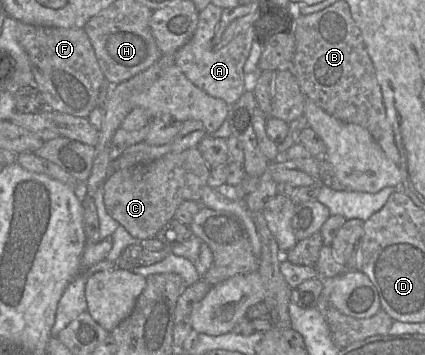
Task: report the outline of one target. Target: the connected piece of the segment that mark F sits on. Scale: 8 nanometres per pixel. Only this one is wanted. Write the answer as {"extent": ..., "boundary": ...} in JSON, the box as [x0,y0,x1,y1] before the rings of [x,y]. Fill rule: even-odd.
{"extent":[17,21,108,118],"boundary":[[[17,21],[17,40],[29,57],[47,109],[87,118],[98,106],[101,89],[108,84],[84,28],[46,27]]]}

